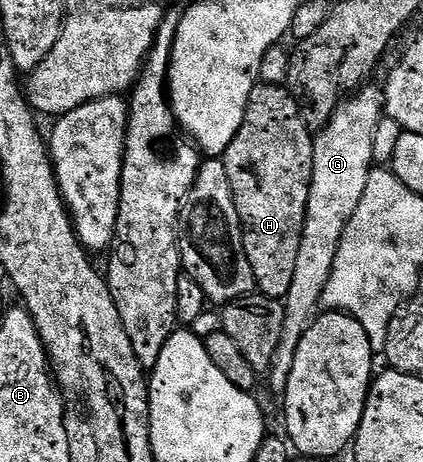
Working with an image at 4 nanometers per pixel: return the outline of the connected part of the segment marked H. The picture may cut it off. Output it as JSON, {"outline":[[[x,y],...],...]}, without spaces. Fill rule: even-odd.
{"outline":[[[261,82],[251,90],[243,126],[239,126],[239,134],[235,134],[223,157],[233,201],[239,210],[241,228],[245,232],[247,262],[251,262],[256,291],[273,300],[284,301],[287,290],[291,290],[291,278],[295,278],[295,258],[299,258],[299,242],[305,225],[305,211],[313,177],[314,139],[314,133],[288,87]]]}

